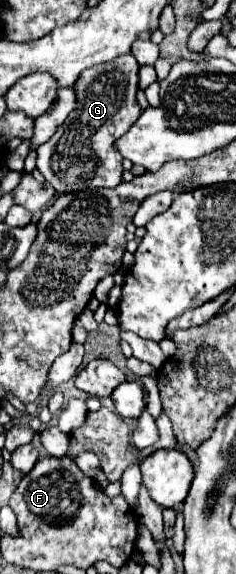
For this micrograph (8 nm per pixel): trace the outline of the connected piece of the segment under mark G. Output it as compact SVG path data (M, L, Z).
M131 53L109 63L85 69L75 83L77 107L55 135L37 147L37 169L55 187L57 193L81 189L115 189L121 183L123 157L115 149L115 141L137 121L141 107L135 101L139 89L139 65Z

